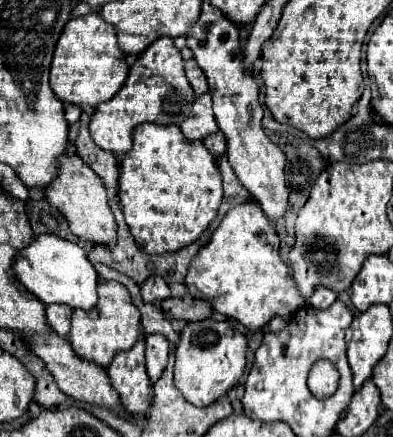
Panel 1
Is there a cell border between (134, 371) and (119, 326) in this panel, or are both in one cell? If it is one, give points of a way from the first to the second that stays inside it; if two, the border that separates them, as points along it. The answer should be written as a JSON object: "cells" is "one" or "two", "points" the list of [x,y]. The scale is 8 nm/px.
{"cells":"two","points":[[106,368],[111,364],[113,357],[115,357],[115,355],[119,351],[131,350],[135,346],[135,343],[139,340],[139,337],[143,335]]}

